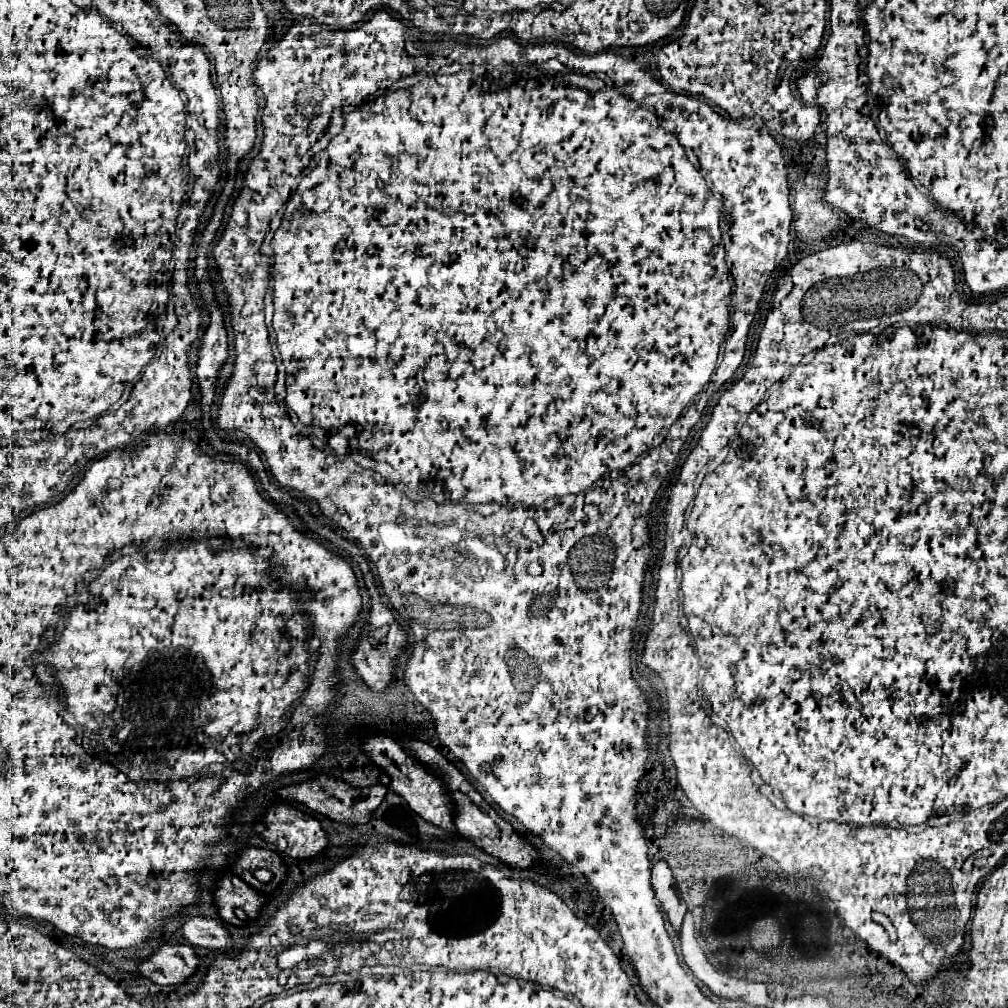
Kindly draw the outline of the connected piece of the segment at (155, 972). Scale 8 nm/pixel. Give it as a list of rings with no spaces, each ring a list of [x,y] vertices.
[[[163,943],[155,955],[139,965],[141,973],[157,985],[181,985],[199,969],[199,955],[189,945]]]

